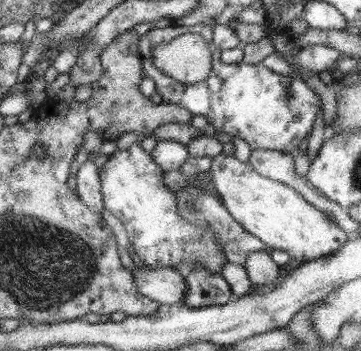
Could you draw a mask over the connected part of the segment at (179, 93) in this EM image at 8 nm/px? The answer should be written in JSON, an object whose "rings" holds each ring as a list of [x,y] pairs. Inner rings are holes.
{"rings":[[[172,24],[167,28],[152,28],[141,36],[138,53],[142,57],[142,70],[145,76],[154,79],[155,90],[162,96],[162,102],[179,104],[193,115],[202,114],[219,132],[248,142],[251,150],[268,149],[294,154],[299,150],[302,140],[311,136],[314,120],[322,112],[322,97],[301,78],[273,72],[262,63],[248,64],[242,61],[238,64],[224,64],[221,50],[213,45],[213,29],[209,25],[184,27]],[[186,33],[202,36],[212,52],[210,74],[199,83],[178,82],[158,69],[152,59],[152,50],[156,46]]]}

